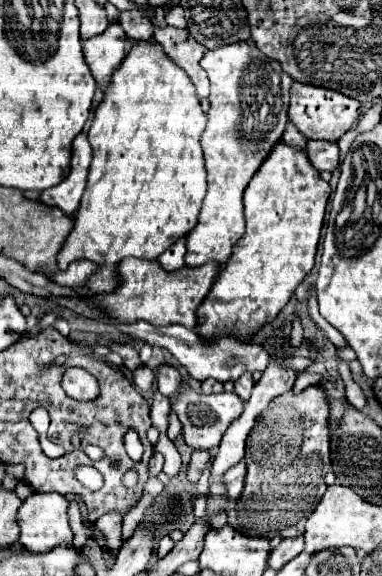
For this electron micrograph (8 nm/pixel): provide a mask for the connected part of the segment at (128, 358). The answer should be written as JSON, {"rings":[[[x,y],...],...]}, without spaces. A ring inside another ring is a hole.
{"rings":[[[114,345],[114,351],[122,357],[126,369],[134,371],[136,367],[140,367],[140,357],[138,357],[138,353],[130,345]]]}

